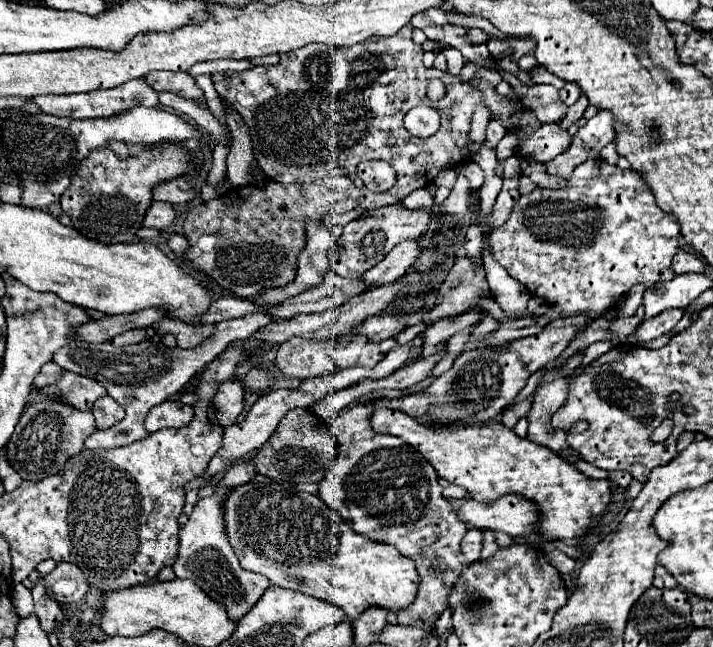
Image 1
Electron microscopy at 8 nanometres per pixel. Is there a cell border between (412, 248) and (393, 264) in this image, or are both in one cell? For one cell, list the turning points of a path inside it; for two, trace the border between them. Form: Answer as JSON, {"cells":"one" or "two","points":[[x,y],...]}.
{"cells":"one","points":[[404,259]]}

